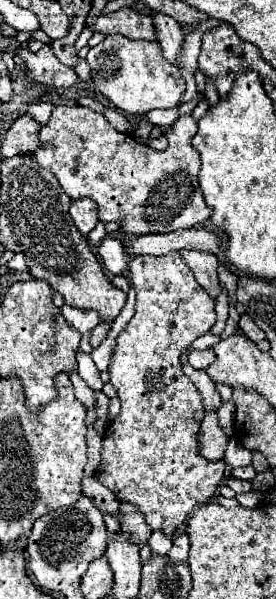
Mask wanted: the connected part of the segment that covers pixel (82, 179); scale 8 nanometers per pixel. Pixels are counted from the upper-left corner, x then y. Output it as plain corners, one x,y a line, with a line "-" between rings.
59,105
53,111
49,123
41,127
39,141
45,145
41,145
41,149
33,157
41,167
49,167
59,177
65,193
69,193
71,199
91,197
97,203
101,221
117,219
121,223
121,231
129,235
171,233
175,229
191,229
203,225
203,221
211,217
211,207
203,201
197,179
201,159
197,149
191,145
191,137
195,133
197,121
191,115
181,115
167,131
169,147
165,151
155,151
149,145
137,143
133,135
119,133
103,115
91,111
89,107

